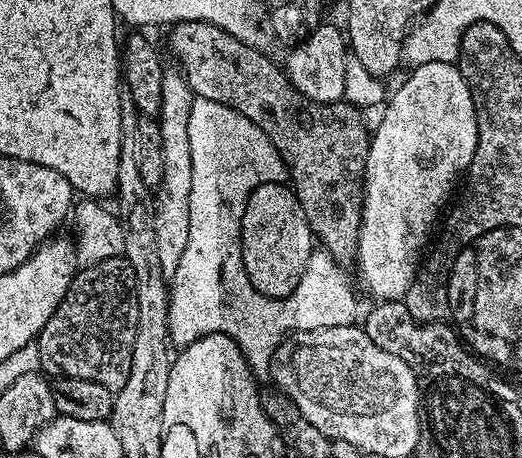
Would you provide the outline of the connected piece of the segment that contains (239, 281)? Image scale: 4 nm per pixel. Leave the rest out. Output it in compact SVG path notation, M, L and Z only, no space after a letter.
M195 97L192 103L192 115L188 115L188 140L192 151L192 191L189 200L189 234L188 245L184 249L184 255L180 258L179 266L176 267L174 276L169 278L168 288L170 290L170 306L168 307L168 331L170 332L170 344L174 347L185 347L188 345L199 344L203 339L210 339L213 333L223 333L223 338L229 339L233 344L240 347L240 351L244 355L244 359L250 365L250 370L254 372L255 378L259 382L266 383L271 380L270 365L274 361L274 353L278 349L281 341L285 341L291 333L299 331L312 331L313 329L331 329L332 327L340 327L341 325L353 325L359 320L358 317L358 301L354 298L354 289L350 286L350 281L346 278L347 270L339 265L337 261L332 259L332 255L327 251L318 251L313 254L312 264L306 270L306 276L303 277L302 283L296 287L296 291L287 297L269 297L260 291L256 291L256 287L252 287L252 283L248 279L248 271L244 267L244 259L242 258L242 216L244 215L244 207L248 203L248 199L252 195L252 191L256 191L256 187L267 185L268 183L282 183L287 180L286 162L280 159L279 152L273 141L268 139L268 135L256 127L256 123L249 121L244 115L240 115L232 107L224 107L220 103L212 103L203 97Z

